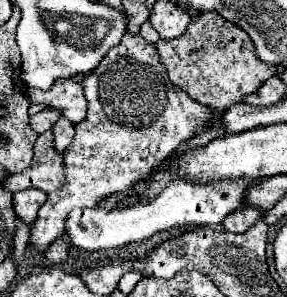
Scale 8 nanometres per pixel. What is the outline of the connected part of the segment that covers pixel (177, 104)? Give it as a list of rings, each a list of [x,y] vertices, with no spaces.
[[[125,34],[117,48],[111,48],[101,60],[101,64],[83,80],[83,90],[89,102],[87,118],[75,126],[75,140],[69,144],[63,156],[65,166],[65,180],[57,192],[51,192],[45,204],[39,208],[39,216],[33,222],[31,244],[37,250],[49,248],[49,244],[65,234],[65,220],[73,208],[87,206],[95,208],[103,198],[111,196],[113,192],[123,192],[139,182],[139,178],[147,176],[153,168],[157,168],[165,158],[169,158],[185,140],[203,132],[205,124],[209,122],[211,110],[201,108],[195,100],[191,100],[183,90],[175,88],[169,82],[165,66],[159,60],[157,50],[145,42],[141,36]]]

